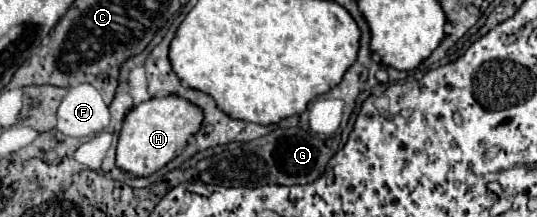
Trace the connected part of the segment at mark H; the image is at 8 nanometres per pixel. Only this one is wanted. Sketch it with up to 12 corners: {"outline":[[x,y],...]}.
{"outline":[[178,95],[136,105],[116,165],[152,175],[184,151],[204,111]]}

